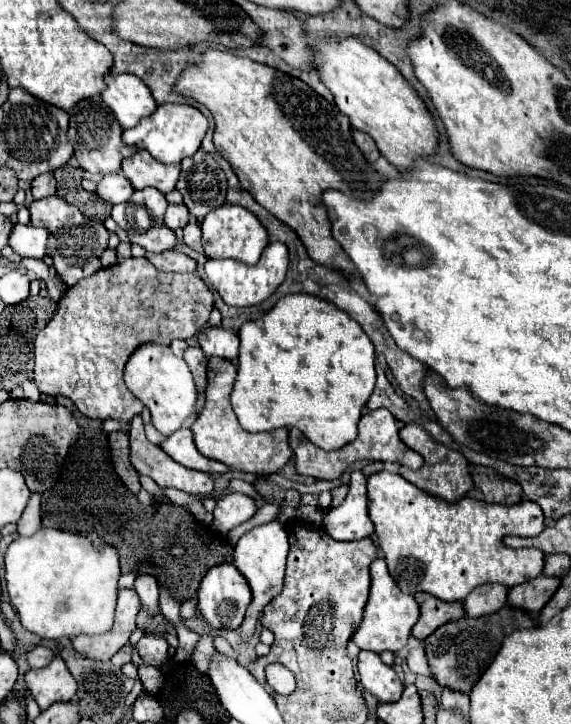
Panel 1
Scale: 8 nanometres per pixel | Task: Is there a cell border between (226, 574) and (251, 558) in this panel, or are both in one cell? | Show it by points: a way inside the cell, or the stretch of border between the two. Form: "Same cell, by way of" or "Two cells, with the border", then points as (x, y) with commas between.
Two cells, with the border (233, 563), (248, 582), (253, 595), (252, 602), (246, 611), (239, 630)

